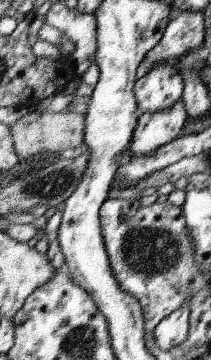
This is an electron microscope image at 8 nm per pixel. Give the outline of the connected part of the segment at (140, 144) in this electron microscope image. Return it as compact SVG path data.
M177 101L171 109L161 113L143 113L139 115L137 127L131 135L129 143L129 159L135 157L147 157L159 151L159 147L171 143L181 135L183 123L187 119L187 111L183 107L183 101Z

